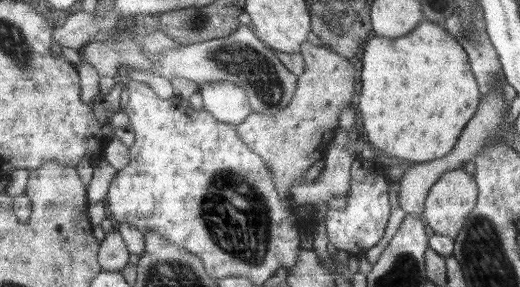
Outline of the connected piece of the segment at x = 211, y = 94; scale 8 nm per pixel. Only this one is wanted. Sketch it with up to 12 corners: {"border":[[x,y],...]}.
{"border":[[207,82],[204,108],[223,123],[242,124],[254,112],[245,88]]}

